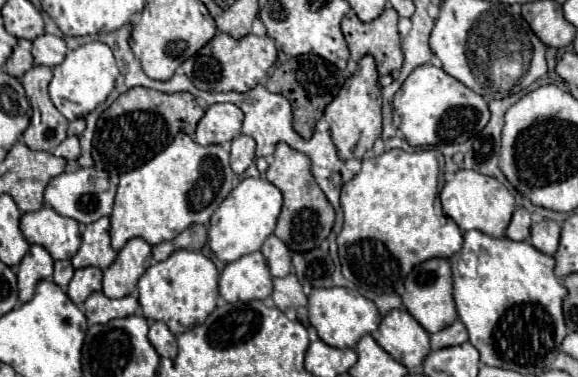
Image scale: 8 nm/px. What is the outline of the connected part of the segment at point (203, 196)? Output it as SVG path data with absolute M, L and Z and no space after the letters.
M179 133L173 143L143 167L123 173L111 213L111 245L119 251L129 239L141 237L149 245L175 239L191 223L207 223L219 203L233 189L229 153L223 145L199 145Z

